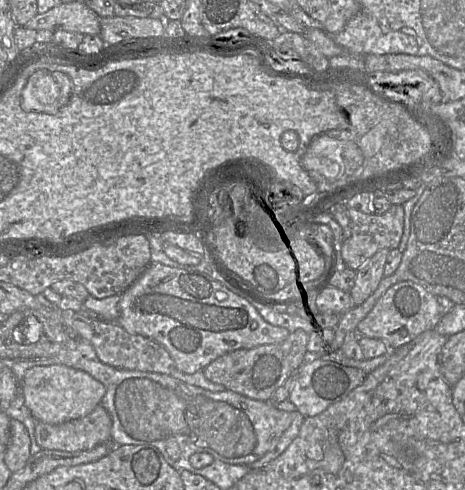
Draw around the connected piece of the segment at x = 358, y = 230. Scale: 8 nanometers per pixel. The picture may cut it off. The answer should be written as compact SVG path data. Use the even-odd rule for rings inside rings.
M392 205L383 214L367 214L355 208L348 208L348 214L351 219L351 236L342 244L342 258L347 267L358 270L381 249L398 248L404 231L403 205Z

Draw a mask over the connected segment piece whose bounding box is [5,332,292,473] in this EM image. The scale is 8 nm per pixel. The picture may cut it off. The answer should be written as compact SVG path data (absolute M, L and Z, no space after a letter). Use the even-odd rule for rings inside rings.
M69 332L69 343L56 355L31 360L11 360L9 363L18 381L20 393L5 413L27 429L31 455L39 453L42 448L37 444L35 437L38 421L25 406L21 393L22 381L28 369L50 365L63 365L84 371L104 385L106 394L100 405L109 413L112 420L113 446L154 446L160 451L164 460L178 472L188 470L195 473L189 458L194 453L201 452L208 453L215 460L225 463L250 465L277 444L292 422L290 412L278 410L269 402L253 400L228 390L210 392L198 386L185 384L167 374L123 370L103 364L87 340ZM167 440L178 443L180 454L177 460L172 460L167 455L165 451Z

